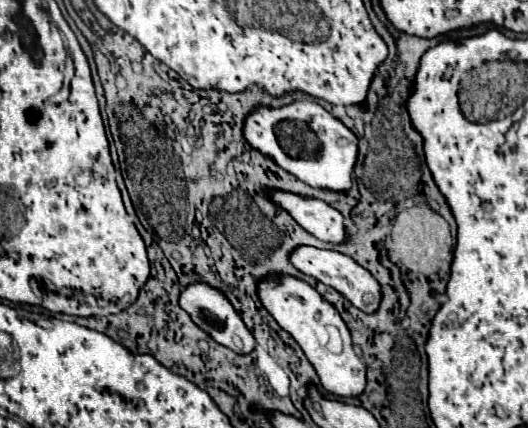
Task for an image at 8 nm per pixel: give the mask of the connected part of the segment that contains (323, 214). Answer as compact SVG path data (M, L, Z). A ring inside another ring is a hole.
M270 189L268 197L314 237L334 245L344 241L344 217L328 203L282 189Z

